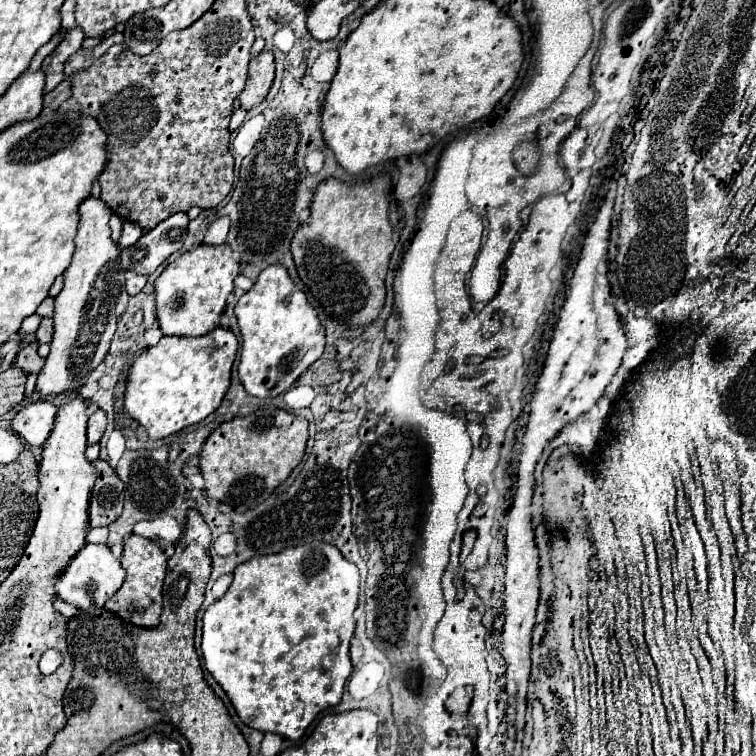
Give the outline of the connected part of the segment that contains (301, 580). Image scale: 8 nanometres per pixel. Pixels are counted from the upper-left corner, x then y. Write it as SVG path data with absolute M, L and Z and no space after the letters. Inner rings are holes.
M312 542L312 544L304 544L304 546L294 546L294 548L286 548L278 554L270 554L270 556L256 556L256 558L240 564L234 570L234 582L230 584L228 592L220 600L210 604L204 612L202 654L204 654L206 670L222 686L222 690L230 698L236 714L240 716L240 720L246 726L250 726L254 730L260 730L260 732L274 732L274 734L286 736L290 740L300 740L304 736L306 728L312 724L312 720L322 710L330 708L330 706L336 706L340 702L342 692L344 692L344 684L346 684L346 680L352 672L348 648L350 648L350 640L352 640L354 628L356 628L354 610L358 606L358 594L360 594L360 572L356 568L356 564L348 562L336 546L326 544L326 542Z

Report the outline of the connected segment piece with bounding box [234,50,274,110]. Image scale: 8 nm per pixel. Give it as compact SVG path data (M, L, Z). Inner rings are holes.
M264 50L250 60L246 88L234 102L234 110L252 110L264 102L274 80L274 54Z

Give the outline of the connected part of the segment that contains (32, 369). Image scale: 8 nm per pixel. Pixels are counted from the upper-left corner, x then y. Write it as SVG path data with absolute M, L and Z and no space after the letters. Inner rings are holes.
M30 342L22 346L16 354L16 366L20 366L28 374L38 374L40 368L44 366L44 358L38 356L36 348L38 348L38 342Z

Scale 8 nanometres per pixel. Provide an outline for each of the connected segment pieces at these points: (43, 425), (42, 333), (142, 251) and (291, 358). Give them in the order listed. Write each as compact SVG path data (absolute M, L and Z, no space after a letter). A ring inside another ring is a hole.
M32 402L20 410L12 422L12 430L30 446L42 448L48 440L58 408L52 402Z
M42 318L38 330L36 330L36 340L38 342L50 342L52 340L52 332L54 332L54 326L52 326L52 318Z
M184 212L172 214L160 222L154 230L142 234L142 238L122 250L122 268L136 274L152 274L170 254L178 252L186 240L188 216Z
M282 264L264 268L254 286L238 300L234 312L242 332L238 370L250 396L276 398L324 352L326 330L320 324L318 312L310 306L306 294L290 280L288 270Z

